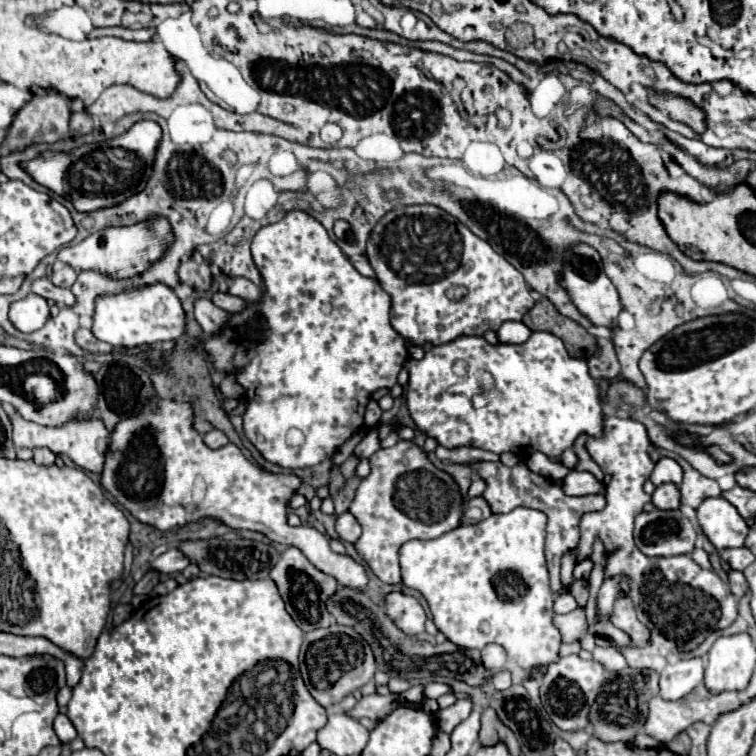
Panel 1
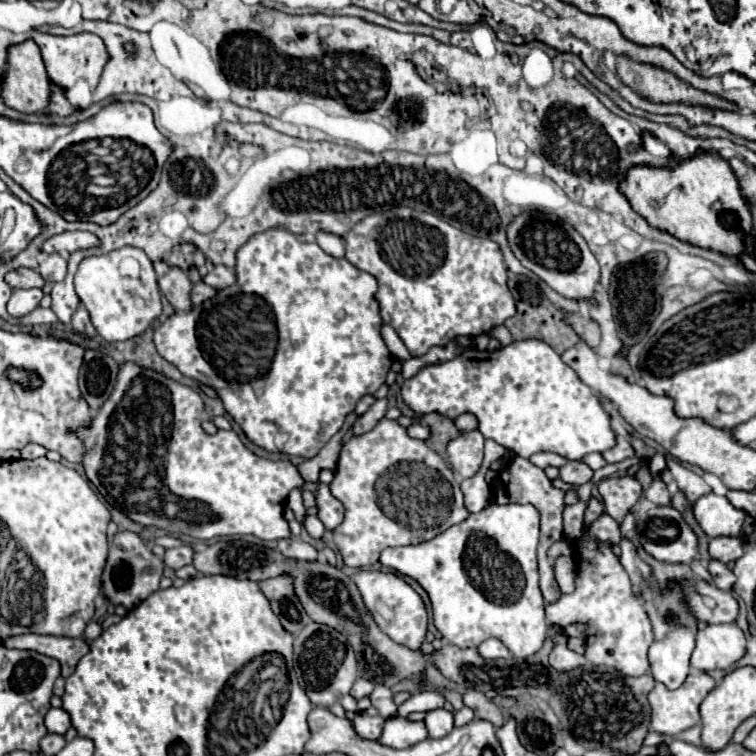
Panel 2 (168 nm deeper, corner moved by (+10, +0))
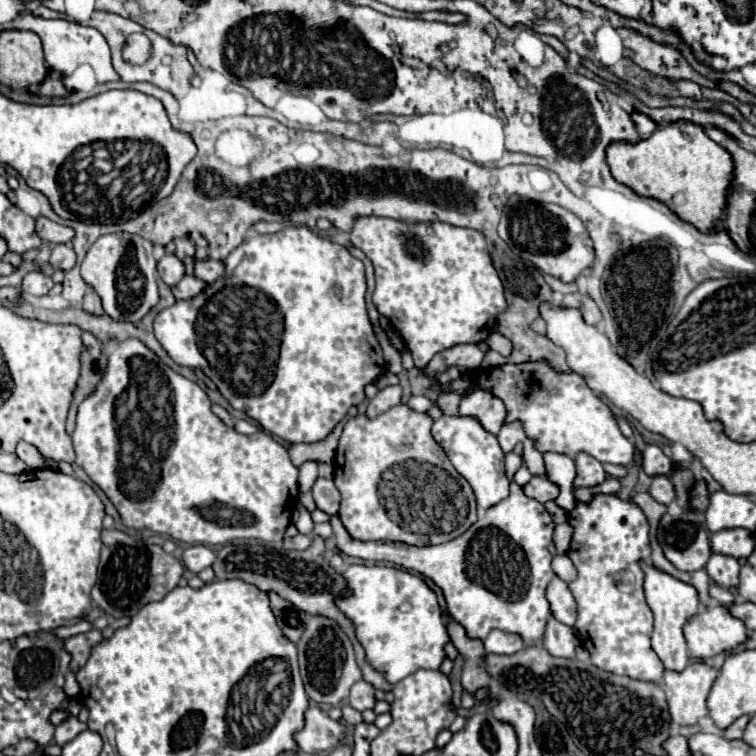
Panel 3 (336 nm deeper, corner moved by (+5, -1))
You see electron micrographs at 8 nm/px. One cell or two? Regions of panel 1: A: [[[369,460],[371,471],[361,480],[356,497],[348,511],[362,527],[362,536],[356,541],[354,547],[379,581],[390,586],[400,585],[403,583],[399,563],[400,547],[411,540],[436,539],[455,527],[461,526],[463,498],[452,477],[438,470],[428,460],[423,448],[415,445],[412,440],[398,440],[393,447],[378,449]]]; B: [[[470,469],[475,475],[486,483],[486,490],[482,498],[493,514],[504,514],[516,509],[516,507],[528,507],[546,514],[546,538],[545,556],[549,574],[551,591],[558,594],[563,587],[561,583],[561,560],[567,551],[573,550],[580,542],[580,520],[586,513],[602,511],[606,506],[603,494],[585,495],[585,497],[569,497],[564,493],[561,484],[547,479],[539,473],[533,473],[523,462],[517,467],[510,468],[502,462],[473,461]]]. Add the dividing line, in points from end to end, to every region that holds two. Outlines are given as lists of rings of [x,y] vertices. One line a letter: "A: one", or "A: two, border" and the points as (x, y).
A: one
B: one

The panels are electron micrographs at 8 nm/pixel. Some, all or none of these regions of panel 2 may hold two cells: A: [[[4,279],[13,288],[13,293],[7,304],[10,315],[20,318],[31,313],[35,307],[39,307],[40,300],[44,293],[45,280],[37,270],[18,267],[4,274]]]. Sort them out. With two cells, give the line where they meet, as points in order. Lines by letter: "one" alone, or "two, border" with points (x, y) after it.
A: two, border (41, 288), (17, 287), (13, 289)

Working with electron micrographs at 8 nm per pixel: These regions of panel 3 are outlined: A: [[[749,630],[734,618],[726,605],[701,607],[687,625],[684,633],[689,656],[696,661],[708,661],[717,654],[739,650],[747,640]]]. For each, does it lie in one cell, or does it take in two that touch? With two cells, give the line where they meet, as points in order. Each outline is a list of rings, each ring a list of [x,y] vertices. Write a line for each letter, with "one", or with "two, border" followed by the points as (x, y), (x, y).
A: one

